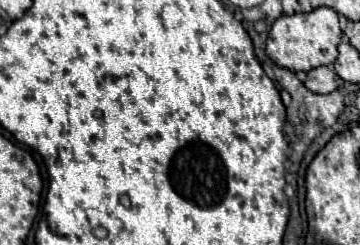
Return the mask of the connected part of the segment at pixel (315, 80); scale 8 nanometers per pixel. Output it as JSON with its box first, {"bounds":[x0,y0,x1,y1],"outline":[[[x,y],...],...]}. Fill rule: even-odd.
{"bounds":[305,66,337,94],"outline":[[[319,66],[307,72],[305,86],[317,94],[329,94],[337,90],[337,74],[329,66]]]}

